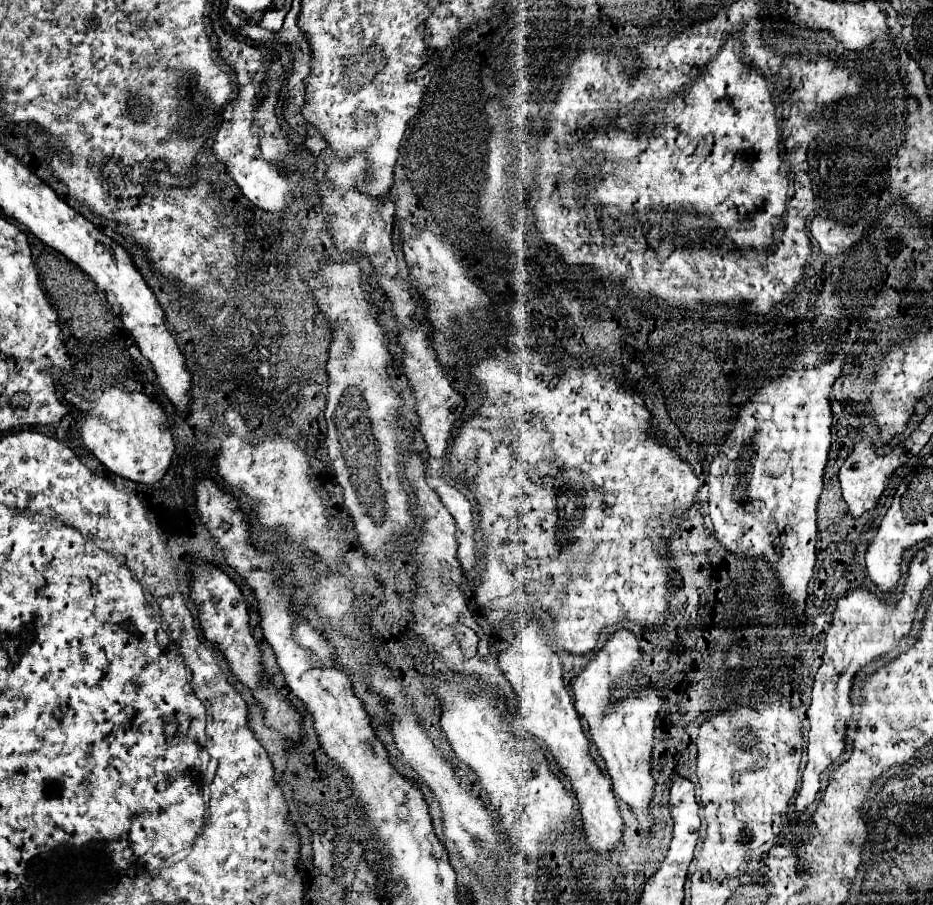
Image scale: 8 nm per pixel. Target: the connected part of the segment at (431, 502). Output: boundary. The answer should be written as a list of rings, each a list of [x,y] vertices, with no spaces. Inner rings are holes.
[[[411,454],[405,460],[405,476],[409,484],[413,486],[421,514],[425,516],[425,528],[421,534],[421,544],[415,550],[415,560],[419,564],[417,572],[417,592],[419,596],[413,600],[413,624],[417,634],[425,638],[425,642],[443,658],[447,668],[463,674],[479,674],[483,664],[491,656],[491,644],[489,636],[483,632],[483,628],[477,624],[475,616],[469,612],[465,594],[463,594],[463,574],[461,564],[457,560],[457,538],[455,538],[455,520],[439,500],[437,492],[425,482],[425,466],[419,460],[419,456]],[[455,624],[465,624],[467,628],[475,630],[479,636],[479,652],[473,658],[467,658],[453,634]]]

